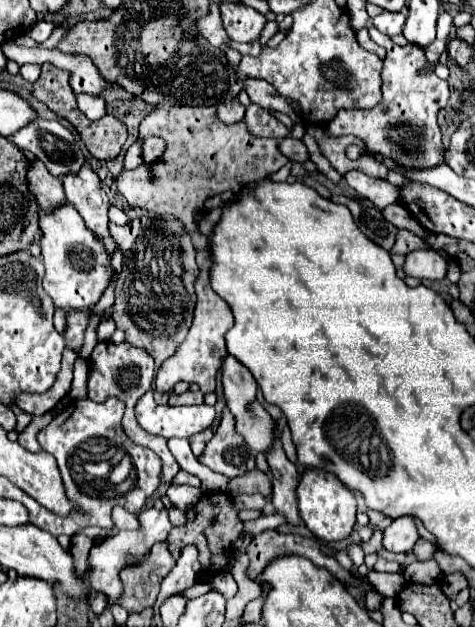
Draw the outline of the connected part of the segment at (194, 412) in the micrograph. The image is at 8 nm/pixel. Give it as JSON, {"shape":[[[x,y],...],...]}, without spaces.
{"shape":[[[146,392],[136,404],[136,420],[150,434],[164,438],[190,438],[212,426],[214,406],[158,406],[152,392]]]}

